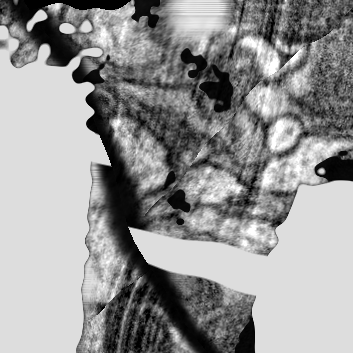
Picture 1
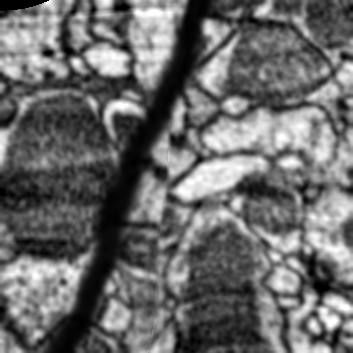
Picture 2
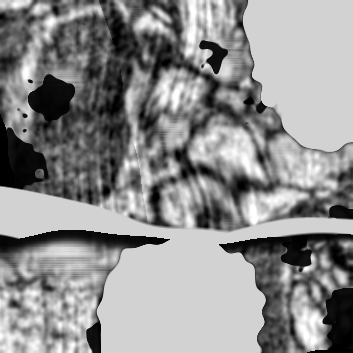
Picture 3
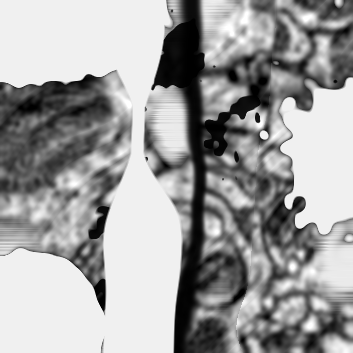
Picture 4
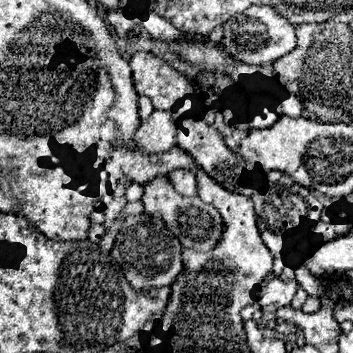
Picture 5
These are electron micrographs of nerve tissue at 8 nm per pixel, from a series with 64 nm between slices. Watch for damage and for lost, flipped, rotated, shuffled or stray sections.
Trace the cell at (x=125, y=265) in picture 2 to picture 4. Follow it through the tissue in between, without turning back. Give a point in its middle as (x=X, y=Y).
(x=220, y=278)

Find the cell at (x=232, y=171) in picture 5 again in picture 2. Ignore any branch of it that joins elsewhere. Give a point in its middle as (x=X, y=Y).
(x=151, y=197)

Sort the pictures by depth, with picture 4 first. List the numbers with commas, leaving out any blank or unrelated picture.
4, 5, 1, 3, 2

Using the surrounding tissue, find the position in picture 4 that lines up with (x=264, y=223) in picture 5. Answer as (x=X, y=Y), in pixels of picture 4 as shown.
(x=268, y=231)

